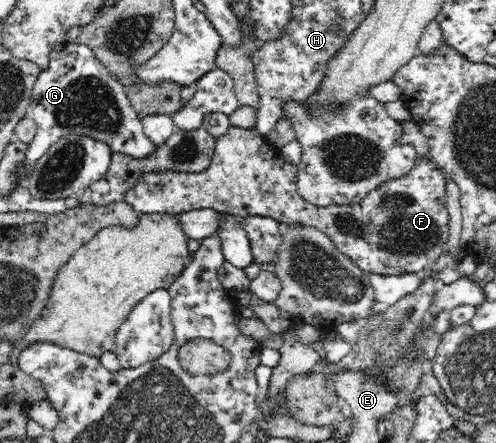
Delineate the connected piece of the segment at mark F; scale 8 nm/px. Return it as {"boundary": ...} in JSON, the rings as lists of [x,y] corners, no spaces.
{"boundary":[[[230,125],[227,133],[215,140],[215,149],[210,166],[199,173],[178,171],[144,171],[135,183],[123,194],[123,200],[137,213],[168,213],[179,215],[198,209],[214,209],[239,218],[244,216],[267,216],[282,224],[309,224],[321,230],[336,248],[352,258],[358,268],[377,276],[402,276],[425,272],[444,251],[448,242],[449,212],[447,209],[446,173],[434,162],[417,158],[406,175],[390,178],[366,195],[360,203],[331,203],[318,206],[306,202],[297,191],[297,166],[286,163],[280,157],[280,146],[271,142],[268,136],[258,134],[253,128]]]}

